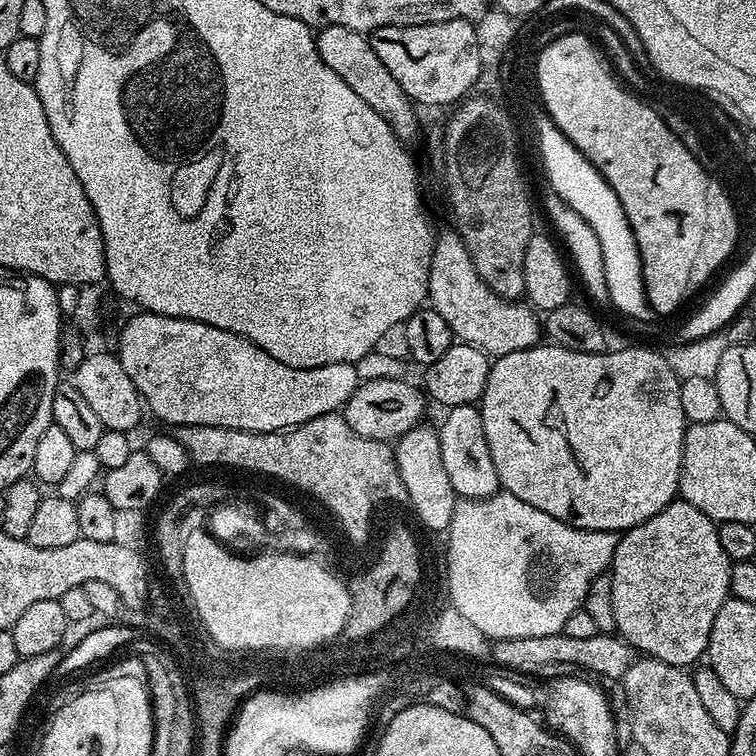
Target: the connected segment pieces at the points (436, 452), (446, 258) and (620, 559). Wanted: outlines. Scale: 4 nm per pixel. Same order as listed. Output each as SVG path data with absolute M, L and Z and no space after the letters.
M421 422L395 441L396 465L400 481L404 487L403 495L408 496L420 524L432 532L447 533L452 515L458 503L454 486L450 486L450 474L446 474L446 466L442 463L442 446L440 433L435 427L427 428Z
M441 231L437 235L430 264L428 300L430 308L449 323L453 337L459 343L481 348L489 357L514 354L541 343L541 317L527 303L503 300L494 294L494 290L482 282L478 270L474 270L474 262L455 231Z
M675 499L654 518L646 518L638 526L629 528L620 536L614 550L610 575L612 577L612 614L615 631L645 657L673 664L675 668L695 665L696 659L708 650L710 630L718 610L730 598L730 570L734 561L718 542L718 524L698 506Z

